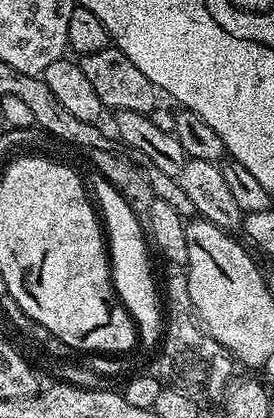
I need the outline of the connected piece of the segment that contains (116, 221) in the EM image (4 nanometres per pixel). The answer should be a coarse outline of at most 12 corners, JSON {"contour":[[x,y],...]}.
{"contour":[[98,174],[112,285],[139,342],[162,338],[162,299],[145,228]]}

